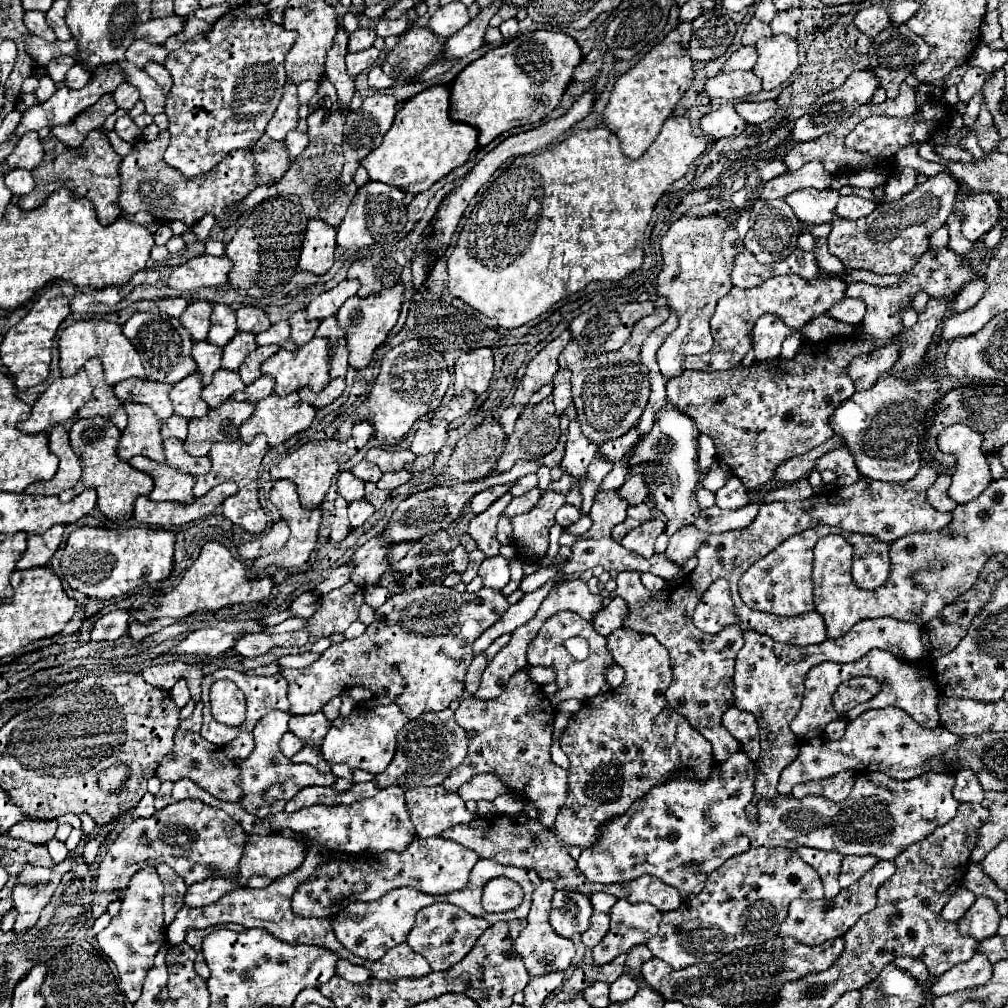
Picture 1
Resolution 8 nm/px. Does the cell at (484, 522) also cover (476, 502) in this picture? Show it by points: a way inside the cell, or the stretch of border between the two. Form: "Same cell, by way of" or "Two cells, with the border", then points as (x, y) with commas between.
Two cells, with the border (475, 515), (483, 513), (493, 503), (496, 503), (497, 499), (510, 492)

